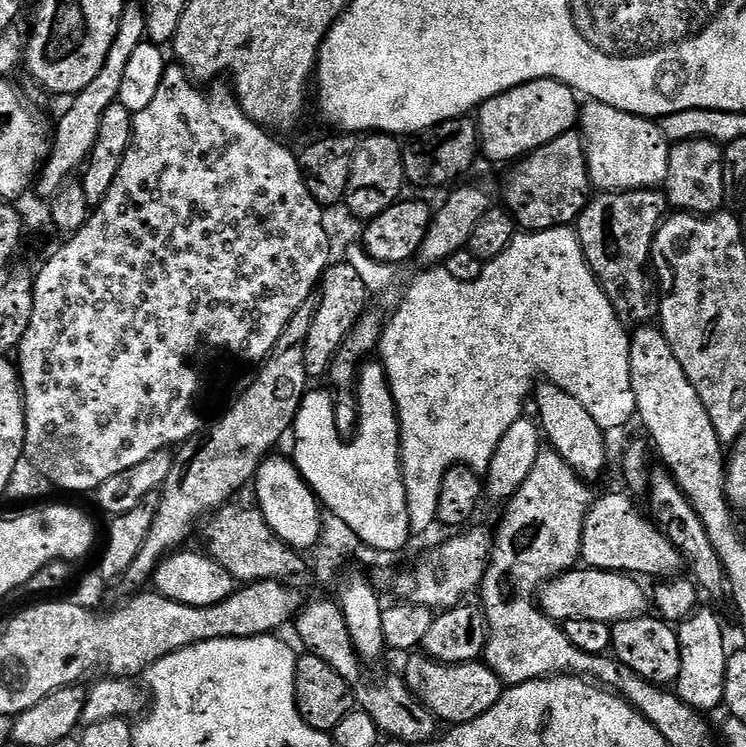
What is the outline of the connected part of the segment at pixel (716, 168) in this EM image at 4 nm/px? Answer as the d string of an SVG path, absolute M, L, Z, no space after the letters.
M683 140L668 149L668 165L662 191L676 212L691 212L694 216L710 216L725 207L724 179L722 178L721 145L712 140Z

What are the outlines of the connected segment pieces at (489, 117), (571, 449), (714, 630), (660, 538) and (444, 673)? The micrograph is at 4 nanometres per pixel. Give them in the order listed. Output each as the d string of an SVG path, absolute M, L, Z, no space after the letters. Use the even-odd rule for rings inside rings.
M535 80L514 86L481 104L474 120L478 125L478 148L488 160L519 161L534 150L562 138L577 127L581 101L570 86L557 80Z
M540 382L535 385L536 396L535 419L542 433L543 439L550 443L551 451L557 452L560 457L580 475L581 478L596 476L604 468L604 436L605 433L590 418L586 406L578 402L566 390L562 390L556 384Z
M697 607L687 620L678 624L680 637L680 669L674 691L686 706L695 708L701 714L709 714L724 703L724 678L730 655L724 649L724 632L720 620L708 608Z
M604 496L593 503L584 523L580 560L589 568L600 568L603 572L623 572L625 574L640 574L636 572L660 572L668 574L676 563L681 563L682 556L675 543L667 540L648 520L643 520L632 509L632 504L624 496Z
M416 654L412 661L402 669L408 689L436 715L437 721L449 720L449 725L465 724L490 710L498 702L502 682L483 662L465 664L446 664L424 654Z

